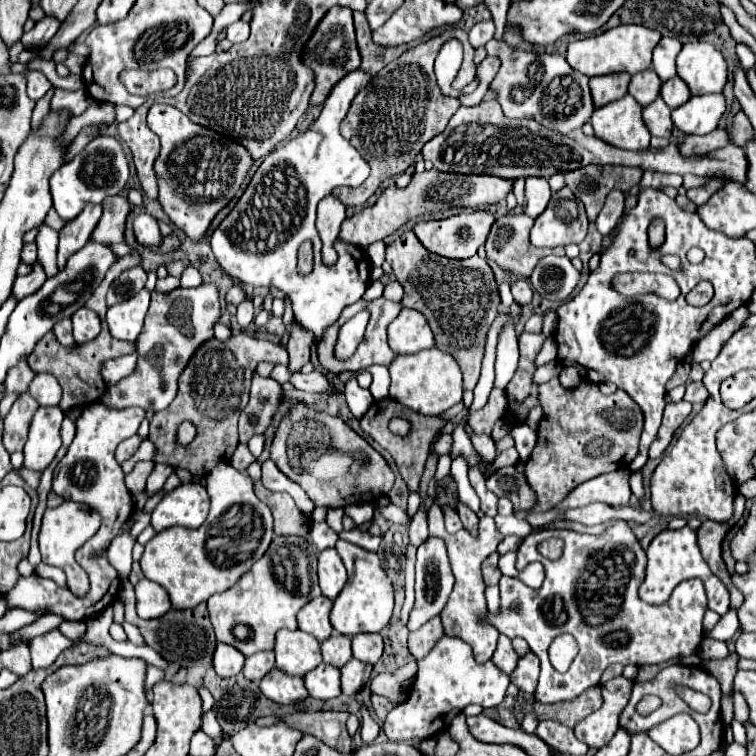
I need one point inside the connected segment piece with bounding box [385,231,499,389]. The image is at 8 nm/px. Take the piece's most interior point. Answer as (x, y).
(438, 287)

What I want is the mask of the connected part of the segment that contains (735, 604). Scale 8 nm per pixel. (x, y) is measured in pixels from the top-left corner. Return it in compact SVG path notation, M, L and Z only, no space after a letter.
M737 493L733 503L733 517L727 523L717 523L717 521L703 521L699 527L699 547L703 553L705 563L709 569L721 579L721 583L729 589L731 593L731 607L739 609L743 603L743 593L731 583L731 575L725 567L725 561L721 557L721 543L727 535L727 531L738 522L745 510L746 498Z

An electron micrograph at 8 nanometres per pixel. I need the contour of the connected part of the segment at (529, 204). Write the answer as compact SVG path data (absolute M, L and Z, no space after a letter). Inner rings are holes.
M529 177L525 179L525 215L529 217L539 217L543 209L547 207L547 201L551 199L551 189L547 179L539 177Z

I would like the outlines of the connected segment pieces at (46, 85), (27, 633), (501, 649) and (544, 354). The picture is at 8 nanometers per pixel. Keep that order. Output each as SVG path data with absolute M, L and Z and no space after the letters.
M29 71L27 73L27 95L33 101L39 101L49 89L51 89L51 83L41 71Z
M45 615L45 617L41 617L41 619L37 619L35 623L31 623L31 625L23 627L23 629L15 631L13 637L15 637L15 641L19 641L19 637L27 637L27 641L31 641L31 639L35 639L35 637L39 637L39 635L43 635L43 633L55 629L55 627L59 627L61 623L63 623L63 617Z
M505 635L499 637L497 649L495 649L495 653L493 653L493 661L495 661L495 665L497 665L501 671L505 671L505 673L511 673L511 671L515 669L517 661L519 661L519 655L513 651L509 637L505 637Z
M549 339L549 343L545 343L543 349L539 351L539 355L535 357L535 367L541 367L541 365L545 365L549 361L555 361L555 355L557 355L557 345Z

